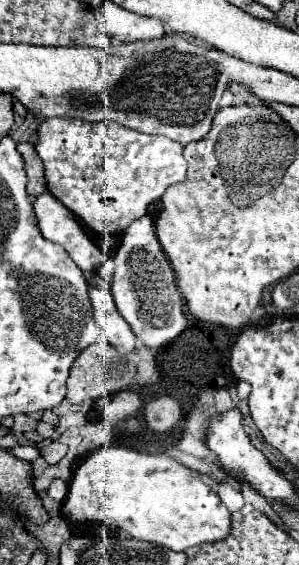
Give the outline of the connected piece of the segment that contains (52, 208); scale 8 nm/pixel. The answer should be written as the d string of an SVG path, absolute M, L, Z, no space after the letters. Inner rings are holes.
M48 191L36 197L34 211L44 239L62 245L84 273L92 273L102 267L106 261L104 253L88 239L78 219Z

